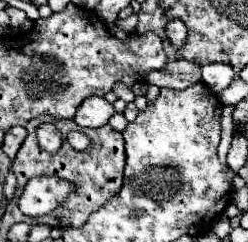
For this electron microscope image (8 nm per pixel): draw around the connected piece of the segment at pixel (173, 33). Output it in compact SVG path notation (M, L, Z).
M170 20L166 26L168 38L176 48L182 48L182 44L186 42L186 26L180 20Z

